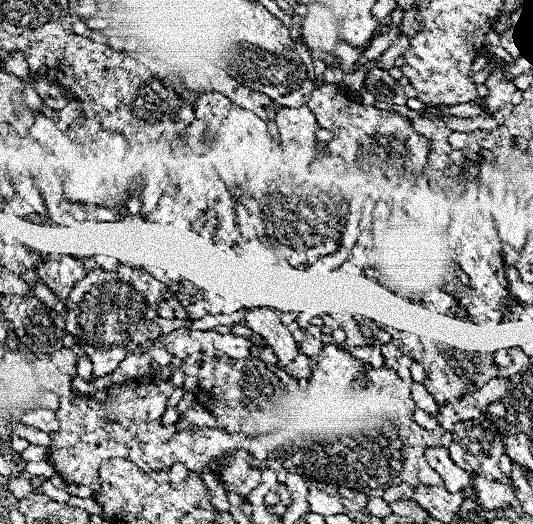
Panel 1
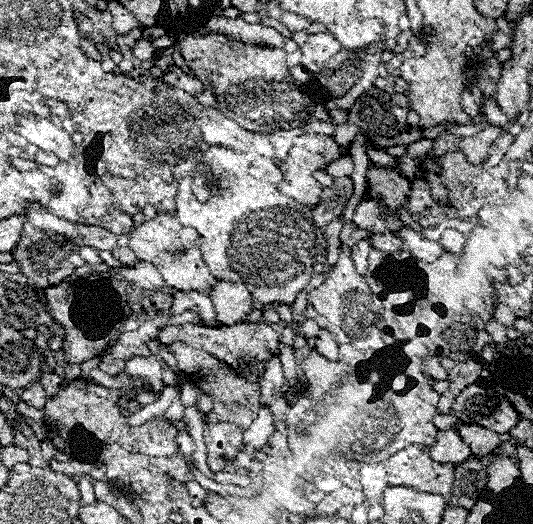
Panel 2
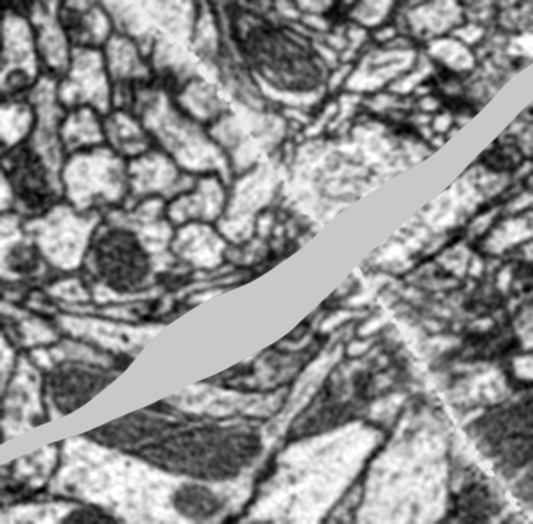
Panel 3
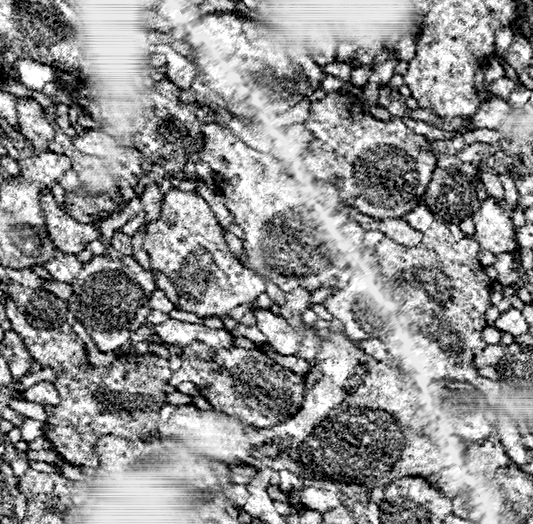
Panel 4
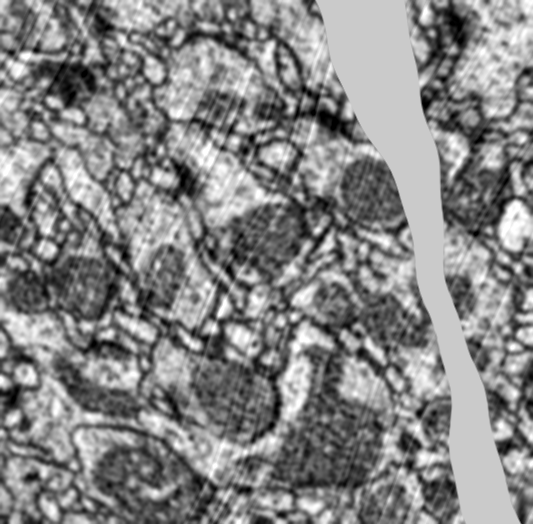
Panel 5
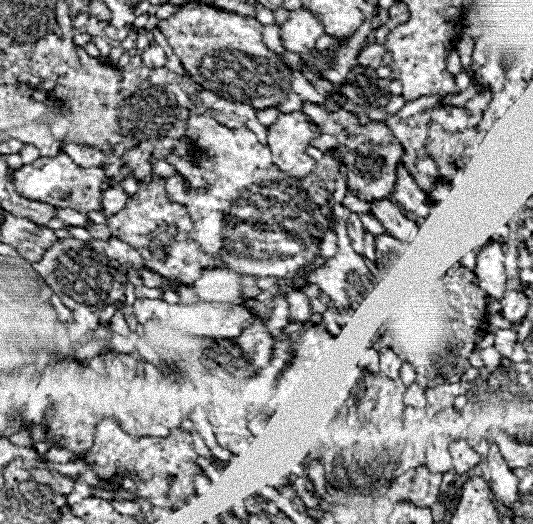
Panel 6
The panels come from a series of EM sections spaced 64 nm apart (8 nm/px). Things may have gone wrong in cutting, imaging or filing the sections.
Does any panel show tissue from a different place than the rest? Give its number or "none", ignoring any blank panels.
3

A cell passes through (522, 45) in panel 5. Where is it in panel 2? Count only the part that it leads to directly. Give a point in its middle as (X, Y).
(454, 30)

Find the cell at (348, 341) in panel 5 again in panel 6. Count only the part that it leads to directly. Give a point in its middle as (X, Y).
(369, 359)

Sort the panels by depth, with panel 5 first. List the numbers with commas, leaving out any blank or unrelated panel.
5, 4, 1, 6, 2

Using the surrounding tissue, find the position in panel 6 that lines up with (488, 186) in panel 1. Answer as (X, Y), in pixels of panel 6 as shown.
(501, 237)

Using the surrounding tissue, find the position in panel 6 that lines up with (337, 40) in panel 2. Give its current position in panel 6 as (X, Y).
(320, 19)

